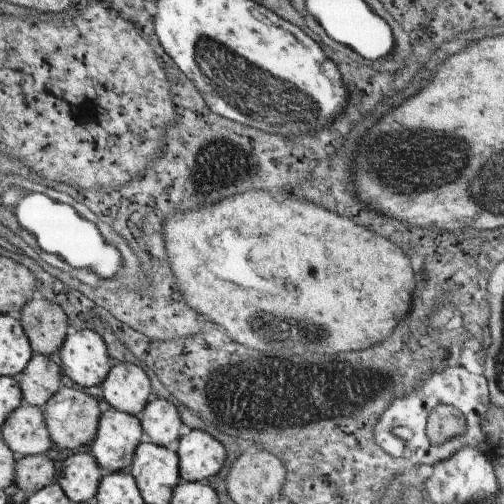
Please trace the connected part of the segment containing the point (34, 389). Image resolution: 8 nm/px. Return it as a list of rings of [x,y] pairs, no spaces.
[[[49,355],[33,356],[18,380],[24,403],[42,409],[50,397],[62,388],[62,374],[61,365],[52,361]]]

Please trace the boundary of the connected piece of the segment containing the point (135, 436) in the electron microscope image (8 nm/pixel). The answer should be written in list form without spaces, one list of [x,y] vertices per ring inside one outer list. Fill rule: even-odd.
[[[105,408],[91,454],[105,474],[130,470],[135,450],[145,441],[139,416]]]

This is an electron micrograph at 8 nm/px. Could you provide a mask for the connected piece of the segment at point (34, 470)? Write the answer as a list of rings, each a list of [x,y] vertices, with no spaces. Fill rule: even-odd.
[[[45,453],[18,457],[15,462],[15,482],[21,491],[38,492],[54,482],[59,464]]]

